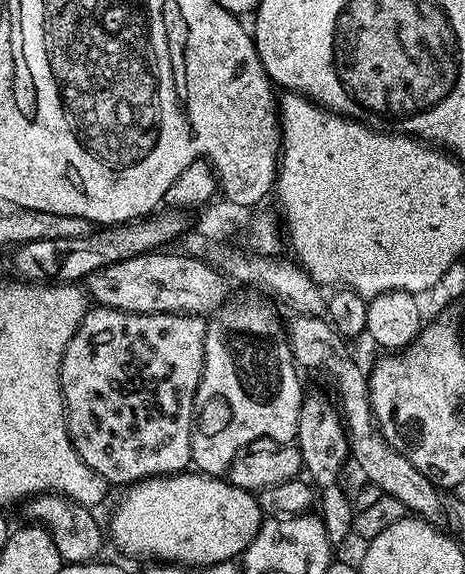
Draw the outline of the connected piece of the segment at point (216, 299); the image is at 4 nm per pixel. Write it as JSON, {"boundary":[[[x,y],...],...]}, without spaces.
{"boundary":[[[173,250],[146,252],[99,268],[85,281],[88,297],[100,308],[122,312],[182,312],[202,317],[216,312],[229,296],[223,273],[206,259],[169,251]]]}

